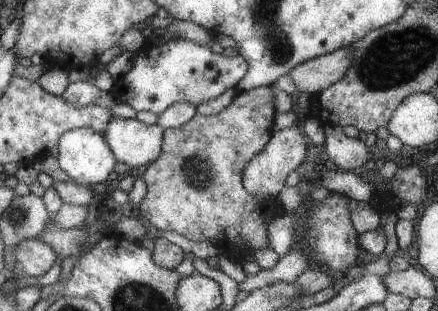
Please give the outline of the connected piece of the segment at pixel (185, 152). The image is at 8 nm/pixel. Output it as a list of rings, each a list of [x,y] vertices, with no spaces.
[[[255,87],[249,91],[237,91],[231,105],[219,115],[195,115],[189,123],[179,129],[165,129],[165,147],[157,163],[153,163],[143,175],[149,183],[149,195],[141,205],[141,217],[151,223],[153,229],[177,231],[191,241],[215,239],[219,253],[229,255],[235,261],[251,257],[251,251],[269,249],[267,225],[277,215],[277,199],[257,199],[247,189],[243,189],[243,169],[257,153],[271,141],[271,121],[273,121],[273,93],[269,87]]]

